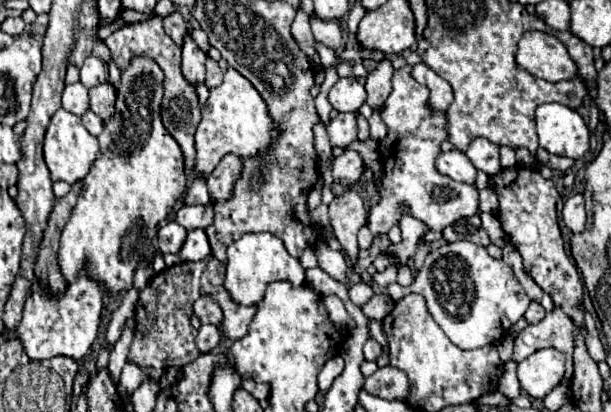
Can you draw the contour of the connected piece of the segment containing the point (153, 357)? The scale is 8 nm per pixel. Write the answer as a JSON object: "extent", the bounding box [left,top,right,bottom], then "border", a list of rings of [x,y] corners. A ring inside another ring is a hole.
{"extent":[129,260,207,368],"border":[[[207,260],[199,262],[181,262],[175,264],[151,280],[151,306],[149,306],[149,284],[139,294],[135,308],[135,332],[129,348],[129,362],[135,362],[141,368],[161,368],[161,366],[183,366],[199,356],[195,346],[197,330],[191,326],[193,306],[185,304],[187,300],[195,300],[201,296],[199,278],[205,270]]]}

